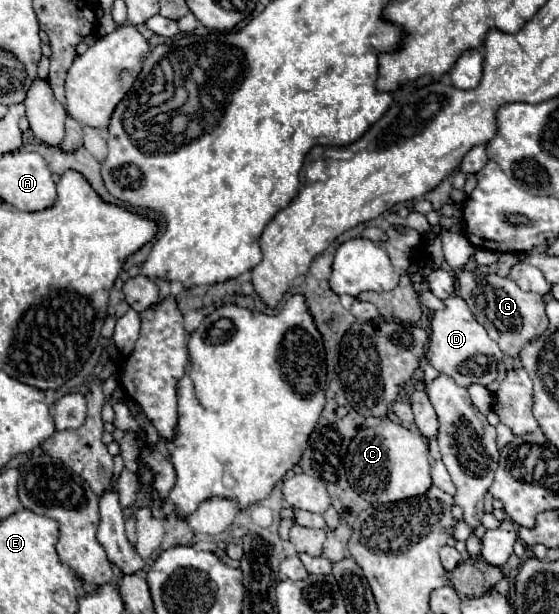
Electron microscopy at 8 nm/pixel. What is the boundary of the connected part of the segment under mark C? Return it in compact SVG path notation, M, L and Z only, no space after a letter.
M382 419L376 427L362 427L348 447L344 459L350 487L370 503L390 503L422 495L430 489L428 439L402 425Z

